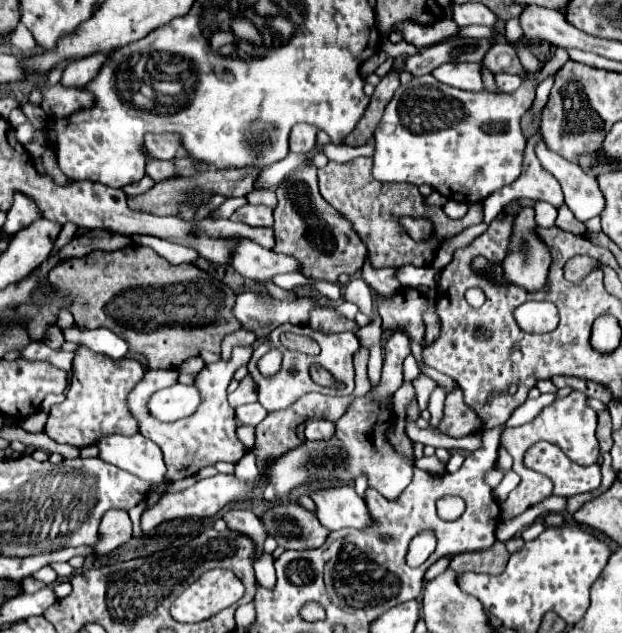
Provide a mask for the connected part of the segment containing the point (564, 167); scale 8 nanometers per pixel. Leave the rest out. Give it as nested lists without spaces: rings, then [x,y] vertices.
[[[542,139],[536,145],[536,157],[540,159],[542,167],[558,179],[562,185],[566,205],[572,209],[576,219],[588,221],[602,213],[604,209],[604,197],[598,189],[598,183],[588,173],[582,173],[574,163],[566,161],[558,153],[550,151],[546,147],[546,141]]]

